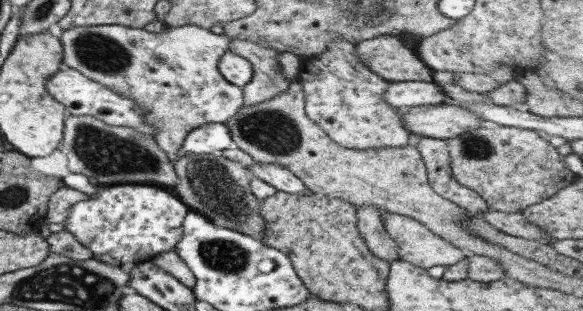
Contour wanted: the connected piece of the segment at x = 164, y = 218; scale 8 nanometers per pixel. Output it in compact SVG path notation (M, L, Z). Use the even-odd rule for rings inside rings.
M153 184L102 185L96 194L88 196L82 202L74 202L64 230L74 235L74 238L86 249L90 249L90 258L104 264L127 268L132 264L148 261L162 252L173 250L176 241L182 237L181 223L189 211L176 195Z

